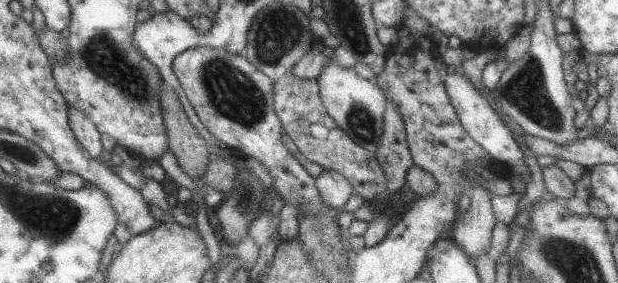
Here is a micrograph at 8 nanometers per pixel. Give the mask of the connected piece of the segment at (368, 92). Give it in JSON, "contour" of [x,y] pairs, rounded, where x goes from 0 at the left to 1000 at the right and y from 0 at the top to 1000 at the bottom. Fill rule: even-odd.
{"contour":[[[531,170],[531,230],[521,244],[518,272],[508,290],[518,300],[518,339],[534,413],[549,442],[547,463],[563,473],[591,530],[608,537],[621,470],[621,396],[625,396],[625,339],[610,293],[586,279],[571,240],[557,244],[544,208],[544,173]]]}

